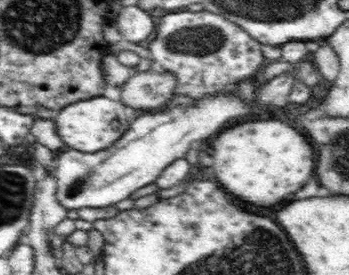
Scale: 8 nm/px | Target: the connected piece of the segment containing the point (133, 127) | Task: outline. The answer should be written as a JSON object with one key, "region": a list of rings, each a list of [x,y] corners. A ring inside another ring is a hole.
{"region":[[[204,96],[204,100],[198,100],[196,106],[159,111],[158,114],[145,113],[136,118],[122,137],[114,140],[108,149],[94,153],[73,149],[57,152],[54,177],[58,202],[67,210],[78,210],[86,206],[102,208],[126,200],[138,188],[155,182],[174,160],[184,159],[192,142],[218,133],[218,126],[224,126],[228,120],[244,114],[248,112],[238,96]]]}

